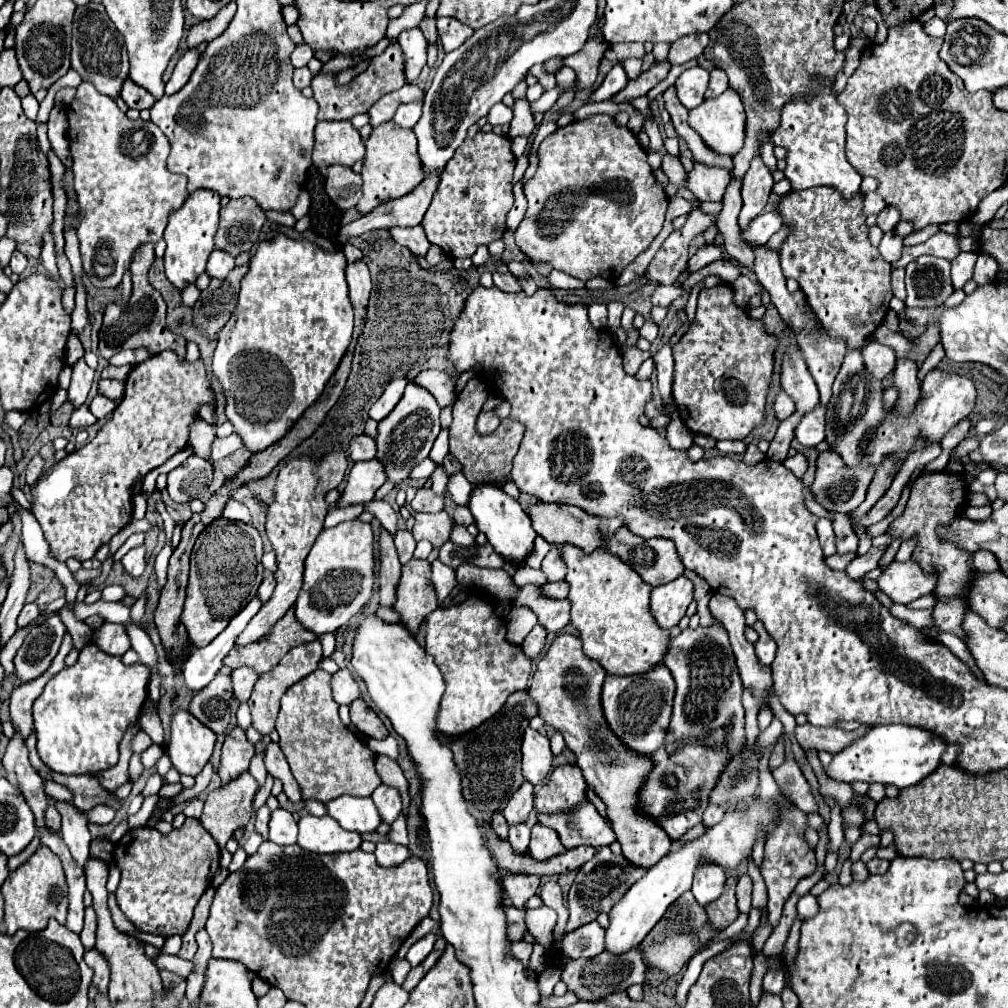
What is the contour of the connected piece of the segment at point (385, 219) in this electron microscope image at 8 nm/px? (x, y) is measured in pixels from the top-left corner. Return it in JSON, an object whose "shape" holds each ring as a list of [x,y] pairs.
{"shape":[[[431,174],[431,178],[425,178],[425,180],[423,180],[413,192],[409,192],[409,194],[397,198],[397,200],[383,202],[383,204],[377,206],[373,212],[369,212],[369,214],[365,214],[365,216],[361,216],[359,220],[355,220],[355,222],[343,226],[343,228],[339,230],[339,240],[341,240],[341,244],[343,244],[343,254],[345,254],[347,262],[351,264],[351,262],[359,262],[359,260],[363,260],[363,254],[359,252],[359,248],[347,244],[347,236],[359,236],[359,234],[363,234],[365,230],[375,230],[375,228],[395,228],[395,226],[413,228],[413,226],[421,224],[423,214],[427,212],[427,206],[431,204],[431,198],[435,196],[433,192],[435,192],[437,186],[439,186],[439,178],[441,178],[441,174]]]}

